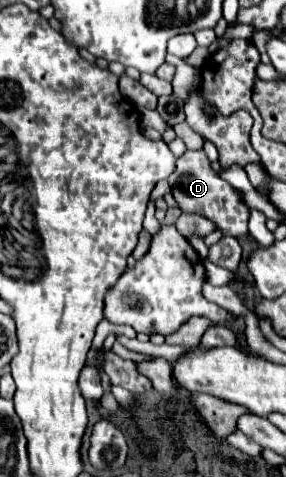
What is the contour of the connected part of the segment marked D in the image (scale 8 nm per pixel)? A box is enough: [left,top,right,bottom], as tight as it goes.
[167,150,249,236]

